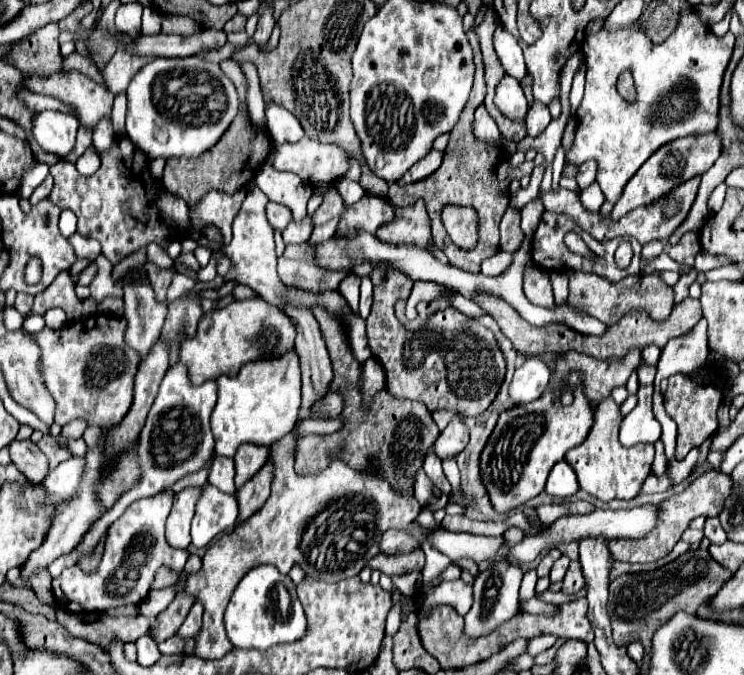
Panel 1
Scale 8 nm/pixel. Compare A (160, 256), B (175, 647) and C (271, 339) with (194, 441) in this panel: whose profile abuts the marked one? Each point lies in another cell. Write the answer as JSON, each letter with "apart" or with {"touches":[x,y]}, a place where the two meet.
{"A":"apart","B":"apart","C":{"touches":[189,377]}}

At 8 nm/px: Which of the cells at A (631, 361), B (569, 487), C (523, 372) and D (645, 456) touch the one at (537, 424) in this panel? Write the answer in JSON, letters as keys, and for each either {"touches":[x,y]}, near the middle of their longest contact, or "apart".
{"A":{"touches":[582,385]},"B":{"touches":[550,470]},"C":{"touches":[533,400]},"D":{"touches":[587,435]}}

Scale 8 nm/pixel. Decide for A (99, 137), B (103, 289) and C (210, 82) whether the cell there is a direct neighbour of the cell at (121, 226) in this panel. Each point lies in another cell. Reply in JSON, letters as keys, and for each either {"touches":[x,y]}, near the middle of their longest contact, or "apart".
{"A":{"touches":[109,145]},"B":{"touches":[107,258]},"C":{"touches":[137,147]}}

